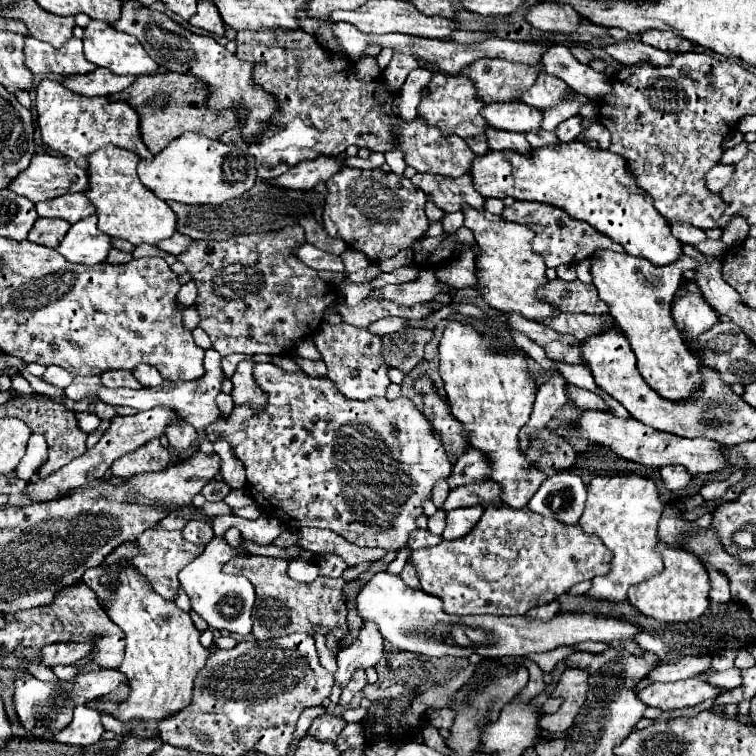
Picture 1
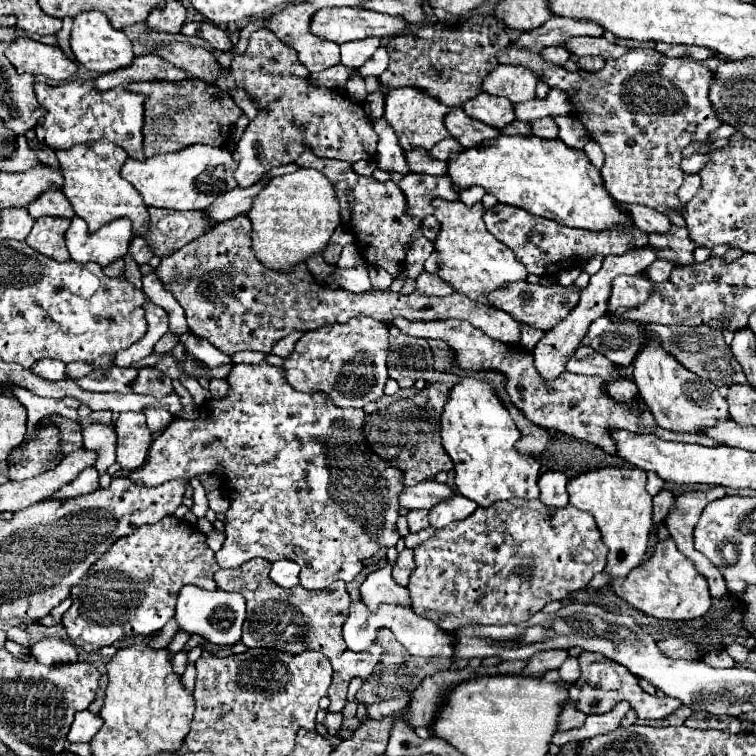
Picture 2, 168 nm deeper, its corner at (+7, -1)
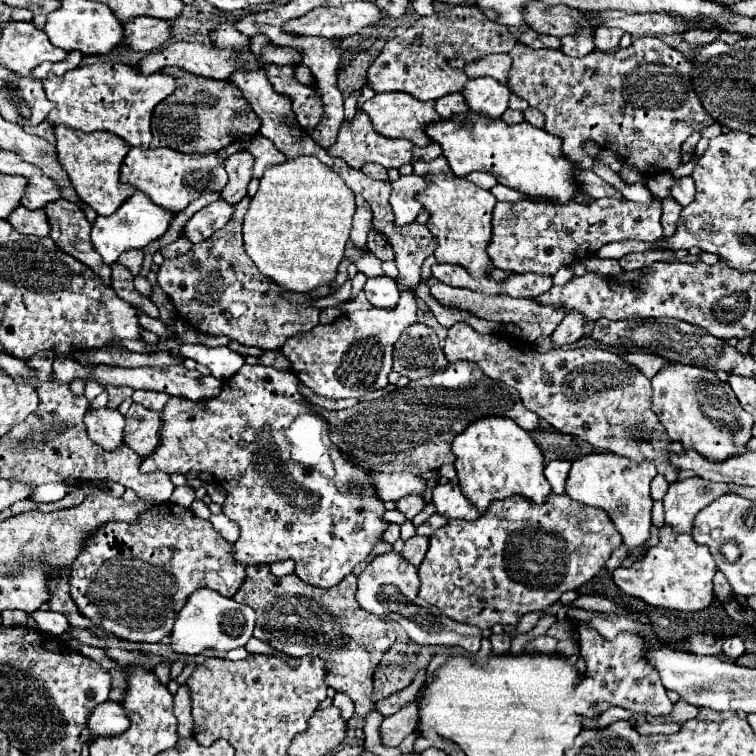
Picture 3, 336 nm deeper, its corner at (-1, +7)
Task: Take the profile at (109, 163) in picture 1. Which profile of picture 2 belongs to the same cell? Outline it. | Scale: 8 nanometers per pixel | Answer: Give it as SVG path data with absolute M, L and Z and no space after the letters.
M101 138L101 140L93 140L93 142L83 142L83 144L75 144L67 150L55 150L57 160L59 160L59 168L63 174L63 194L67 196L67 200L71 202L73 210L77 216L81 216L89 230L99 230L103 224L115 220L115 218L131 218L133 222L133 232L135 236L141 236L147 228L147 206L141 202L141 196L137 194L137 190L125 182L119 176L121 166L127 160L125 150L121 150L119 146L115 146L113 142Z

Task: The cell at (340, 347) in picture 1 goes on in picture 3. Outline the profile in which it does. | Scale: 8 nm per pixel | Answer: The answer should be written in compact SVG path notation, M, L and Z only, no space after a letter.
M403 290L403 296L395 310L387 312L387 310L373 308L373 310L343 314L333 324L327 324L327 326L319 324L305 334L295 334L293 338L289 338L289 342L285 342L281 352L289 358L293 374L303 384L307 384L315 394L325 398L361 398L369 392L375 392L387 386L387 374L391 372L391 366L393 366L393 344L401 336L403 328L407 328L413 322L417 322L417 300L411 290Z

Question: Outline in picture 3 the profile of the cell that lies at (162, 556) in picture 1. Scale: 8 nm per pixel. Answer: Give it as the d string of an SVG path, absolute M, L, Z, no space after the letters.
M157 504L141 514L137 524L109 522L97 530L85 544L85 550L73 562L69 576L71 598L97 628L117 638L133 642L161 642L171 634L177 612L185 606L189 594L197 588L213 588L231 598L245 580L245 568L233 560L233 546L213 530L209 520L197 518L189 508L179 504Z

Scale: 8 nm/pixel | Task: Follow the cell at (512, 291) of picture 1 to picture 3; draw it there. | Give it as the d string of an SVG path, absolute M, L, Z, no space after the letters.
M427 176L427 188L417 194L417 200L431 214L427 226L437 242L435 258L441 264L459 264L473 274L473 278L491 278L491 270L495 266L489 262L487 246L491 238L491 212L497 204L495 196L489 190L481 190L469 184L465 178L447 178Z

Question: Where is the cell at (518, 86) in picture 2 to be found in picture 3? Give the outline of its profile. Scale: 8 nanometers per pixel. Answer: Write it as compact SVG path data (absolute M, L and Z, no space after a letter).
M501 52L501 54L491 54L477 62L471 62L465 68L465 74L469 74L469 78L491 76L497 82L509 86L509 70L511 70L511 58L509 58L509 54Z

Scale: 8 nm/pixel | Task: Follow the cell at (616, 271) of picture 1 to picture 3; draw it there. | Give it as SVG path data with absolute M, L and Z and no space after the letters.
M667 362L653 378L653 412L659 416L671 440L681 440L685 448L693 448L709 460L721 462L733 454L741 454L751 440L753 418L741 408L731 386L705 368Z

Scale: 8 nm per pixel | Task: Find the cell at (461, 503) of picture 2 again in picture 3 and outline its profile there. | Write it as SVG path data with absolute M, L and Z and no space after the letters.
M447 482L439 484L433 490L433 504L437 508L437 514L445 518L461 518L461 520L477 520L481 514L479 510L461 494L461 486Z

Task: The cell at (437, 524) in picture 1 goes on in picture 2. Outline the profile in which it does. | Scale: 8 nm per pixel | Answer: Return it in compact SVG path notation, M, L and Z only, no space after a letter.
M411 510L407 514L407 524L409 524L409 530L411 532L419 532L423 530L425 526L429 526L429 512L427 510Z

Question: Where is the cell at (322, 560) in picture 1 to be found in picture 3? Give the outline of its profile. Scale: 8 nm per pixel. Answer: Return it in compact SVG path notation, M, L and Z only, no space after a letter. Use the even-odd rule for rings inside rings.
M245 364L223 384L217 398L205 402L171 398L167 402L165 412L161 412L161 442L149 458L141 460L141 472L211 472L227 492L223 512L241 532L239 540L233 544L233 556L237 562L249 566L291 558L295 560L295 574L303 582L331 588L369 556L375 542L389 528L389 522L383 518L387 510L379 498L373 498L373 490L361 490L361 494L357 494L357 490L349 486L353 478L361 478L361 474L367 474L369 470L361 468L349 458L349 454L333 446L329 424L315 414L315 410L309 410L309 404L311 402L299 392L299 378L291 374L291 370L265 364ZM263 428L269 428L271 432L269 442L263 440Z

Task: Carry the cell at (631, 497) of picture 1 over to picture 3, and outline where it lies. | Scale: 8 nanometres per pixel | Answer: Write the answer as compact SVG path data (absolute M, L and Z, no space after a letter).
M613 452L587 454L571 464L565 492L575 502L603 508L609 514L609 518L613 520L627 550L635 550L635 548L643 546L651 536L653 498L649 494L649 484L655 476L657 476L657 470L655 470L653 462L635 464L629 458L617 456Z

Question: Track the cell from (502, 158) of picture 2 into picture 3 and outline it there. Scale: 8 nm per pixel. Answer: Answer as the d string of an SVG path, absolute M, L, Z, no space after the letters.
M469 112L467 116L457 116L457 118L449 118L449 120L441 120L433 126L427 128L427 134L431 140L435 140L437 144L441 144L443 148L443 156L447 158L451 170L455 176L467 176L469 172L489 172L497 178L499 184L509 186L513 190L519 190L521 194L529 196L531 200L547 200L553 204L567 204L573 202L575 196L585 194L579 186L579 182L575 180L575 166L569 162L569 158L565 158L563 150L561 150L561 138L547 134L547 130L535 128L529 122L521 122L521 124L505 124L503 120L493 120L475 112Z

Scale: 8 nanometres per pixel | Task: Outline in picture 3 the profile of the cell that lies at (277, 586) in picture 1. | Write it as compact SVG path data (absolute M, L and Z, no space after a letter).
M269 564L247 566L245 572L245 582L233 600L249 604L257 612L255 638L289 656L313 654L323 658L329 664L327 684L347 694L355 704L355 712L365 718L375 706L371 696L373 672L383 654L395 644L395 628L391 622L359 608L355 600L357 576L347 574L337 586L325 590L301 582L295 574L277 578L269 572Z

